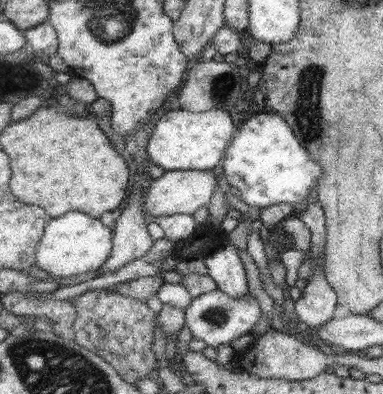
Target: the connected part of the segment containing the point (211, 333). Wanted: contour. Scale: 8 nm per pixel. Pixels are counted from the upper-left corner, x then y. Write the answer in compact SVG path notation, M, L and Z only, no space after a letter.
M215 288L210 292L192 298L184 309L184 324L189 329L192 339L203 341L215 348L229 343L251 329L260 321L259 305L249 292L238 298L229 297L222 289Z

